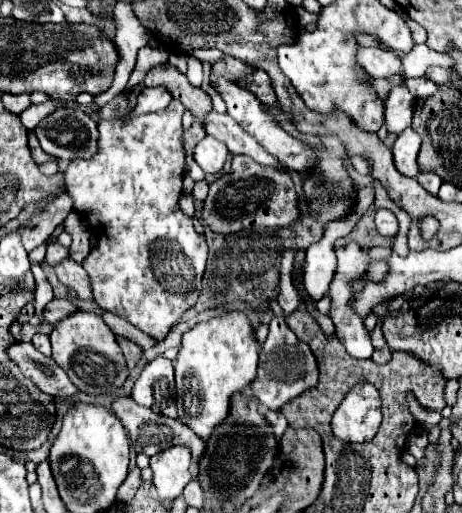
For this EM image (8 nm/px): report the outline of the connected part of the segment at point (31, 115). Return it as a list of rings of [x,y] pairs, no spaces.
[[[49,99],[49,101],[45,101],[45,103],[41,103],[41,105],[29,105],[29,107],[19,115],[19,119],[21,119],[23,125],[31,131],[31,129],[35,129],[49,113],[53,113],[53,111],[59,109],[59,107],[63,107],[63,103],[59,103],[57,99]]]

